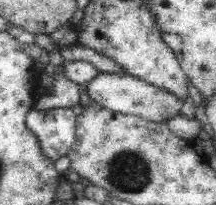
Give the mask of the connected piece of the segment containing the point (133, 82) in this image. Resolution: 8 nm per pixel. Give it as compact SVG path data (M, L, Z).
M99 72L85 86L81 86L81 90L87 92L91 102L101 104L105 110L111 110L115 114L131 114L131 116L143 118L147 122L169 122L171 118L179 116L179 108L183 106L169 92L157 90L155 86L145 84L143 80L133 78L133 76L125 76L121 72L117 72L117 74Z

